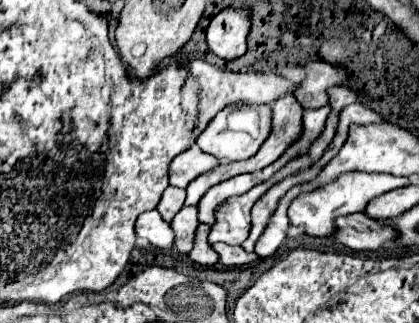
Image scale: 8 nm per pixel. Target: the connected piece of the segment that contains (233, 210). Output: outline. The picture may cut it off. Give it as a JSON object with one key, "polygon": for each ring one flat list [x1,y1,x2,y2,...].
{"polygon":[[278,170,274,178,268,178,268,182,262,182,260,186,254,186,248,190,248,194,240,194,236,198,228,198,224,204,220,204,214,210,216,222,210,228,208,242,224,242,224,244,242,244,248,238,250,232,250,208,254,202,278,180,286,178,286,170]]}

